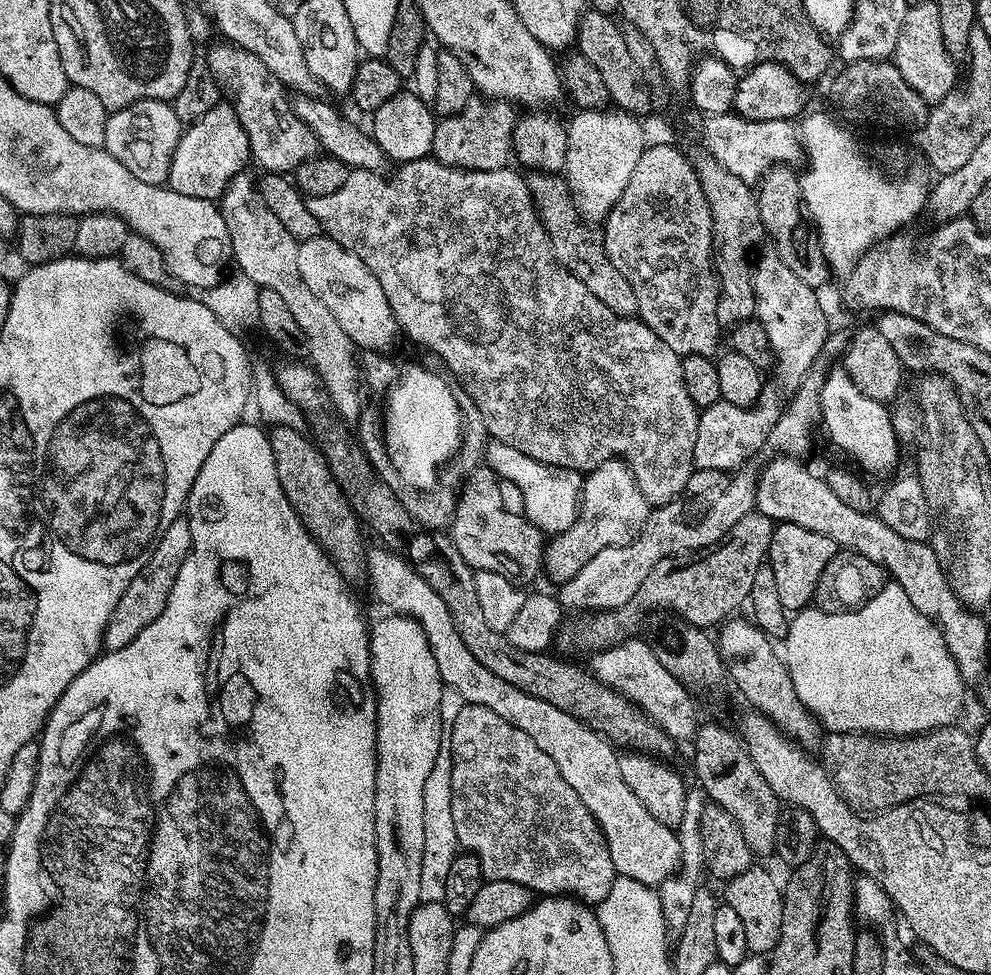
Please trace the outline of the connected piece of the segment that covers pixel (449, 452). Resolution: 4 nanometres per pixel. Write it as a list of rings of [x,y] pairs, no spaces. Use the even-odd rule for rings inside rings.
[[[413,363],[404,368],[406,376],[390,400],[390,426],[385,430],[390,448],[388,458],[401,479],[413,484],[431,484],[439,479],[438,468],[457,452],[462,442],[462,414],[451,388],[440,375]]]

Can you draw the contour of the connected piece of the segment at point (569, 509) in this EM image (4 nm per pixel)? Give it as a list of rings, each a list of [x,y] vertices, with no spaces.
[[[492,440],[489,443],[487,467],[493,468],[501,481],[507,482],[511,487],[517,488],[524,500],[524,515],[528,521],[535,525],[540,532],[553,536],[568,529],[579,515],[580,494],[584,487],[584,476],[574,468],[555,468],[553,464],[538,462],[512,446],[506,446],[501,440]]]

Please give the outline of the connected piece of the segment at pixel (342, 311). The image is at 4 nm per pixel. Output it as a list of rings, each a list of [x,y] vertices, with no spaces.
[[[323,234],[309,240],[299,241],[299,246],[298,266],[302,270],[302,278],[306,278],[306,286],[310,286],[315,296],[332,311],[334,318],[338,318],[342,330],[346,330],[353,345],[369,353],[387,353],[388,347],[395,342],[396,336],[398,337],[398,325],[394,318],[394,310],[390,310],[390,302],[386,302],[386,294],[382,286],[378,286],[378,278],[374,278],[366,262],[362,262],[358,254],[343,248],[337,240],[331,240],[330,237]]]

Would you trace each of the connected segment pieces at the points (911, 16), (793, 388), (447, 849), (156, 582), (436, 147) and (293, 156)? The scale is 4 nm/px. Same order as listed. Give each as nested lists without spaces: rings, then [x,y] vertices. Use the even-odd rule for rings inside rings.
[[[913,3],[909,7],[906,18],[902,22],[902,34],[898,34],[898,46],[896,47],[894,63],[897,70],[902,74],[902,78],[929,106],[940,104],[942,98],[946,98],[946,94],[950,94],[953,88],[957,87],[957,65],[944,45],[942,25],[938,18],[938,5],[936,3]]]
[[[767,250],[755,257],[752,269],[752,285],[756,299],[755,319],[766,330],[769,344],[775,356],[776,377],[765,383],[755,404],[739,408],[725,400],[700,412],[698,438],[694,438],[693,465],[700,470],[732,472],[739,469],[763,444],[769,443],[774,426],[784,413],[786,401],[798,390],[798,386],[813,371],[815,362],[824,352],[824,344],[830,338],[828,320],[824,308],[816,301],[817,289],[806,286],[775,250]]]
[[[445,738],[438,746],[434,770],[422,786],[422,819],[426,826],[426,850],[422,850],[422,890],[420,899],[426,904],[439,904],[446,894],[446,877],[458,854],[458,834],[454,830],[452,805],[452,742]]]
[[[178,518],[170,522],[166,534],[158,538],[158,546],[154,546],[146,566],[142,566],[142,570],[134,574],[130,586],[126,586],[122,598],[118,598],[118,606],[114,606],[110,622],[104,631],[104,652],[122,650],[122,646],[130,646],[130,642],[134,642],[134,638],[138,638],[138,634],[142,634],[142,630],[146,630],[146,626],[150,626],[150,622],[154,622],[154,618],[158,618],[158,614],[166,610],[166,598],[170,598],[174,590],[174,578],[178,578],[178,570],[182,570],[182,562],[188,560],[191,549],[192,531],[187,519]]]
[[[474,98],[465,108],[458,110],[458,114],[443,117],[437,123],[431,155],[439,164],[465,168],[467,172],[509,167],[517,115],[517,105],[509,101]]]
[[[219,42],[206,53],[206,59],[210,66],[210,74],[214,74],[217,83],[220,84],[221,93],[230,98],[230,103],[240,115],[246,136],[248,138],[248,150],[253,161],[257,160],[268,174],[292,174],[306,158],[314,158],[320,151],[320,144],[316,141],[316,135],[298,118],[296,109],[291,99],[287,100],[286,89],[270,70],[266,70],[262,58],[258,58],[254,53],[247,52],[245,48],[238,48],[231,42]]]

